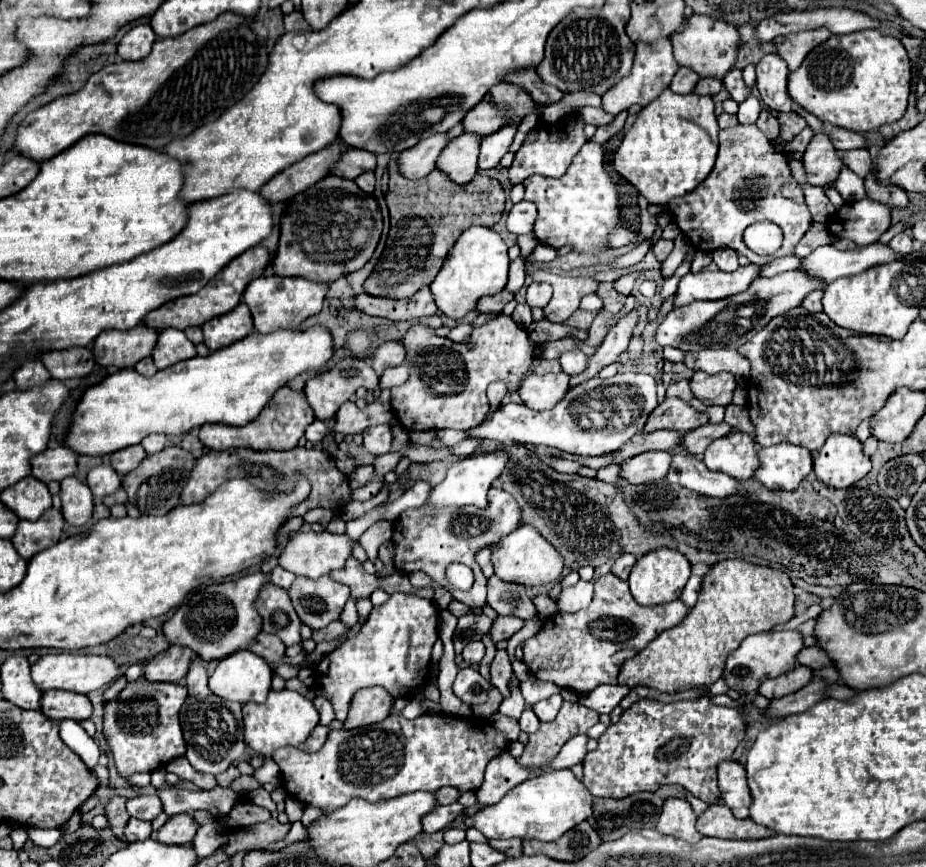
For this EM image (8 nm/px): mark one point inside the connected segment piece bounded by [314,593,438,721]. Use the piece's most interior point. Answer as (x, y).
(392, 649)

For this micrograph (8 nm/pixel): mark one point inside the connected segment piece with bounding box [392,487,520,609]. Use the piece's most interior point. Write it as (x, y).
(428, 539)

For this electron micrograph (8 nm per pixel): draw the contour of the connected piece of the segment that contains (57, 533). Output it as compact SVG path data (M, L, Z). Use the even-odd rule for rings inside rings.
M48 509L38 521L20 521L12 543L16 551L28 561L38 551L58 543L64 529L64 517L58 509Z

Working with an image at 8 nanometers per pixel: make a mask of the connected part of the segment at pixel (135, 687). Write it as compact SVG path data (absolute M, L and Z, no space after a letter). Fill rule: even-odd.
M140 677L128 683L118 699L104 705L104 735L112 749L116 769L122 777L130 777L138 771L154 771L164 767L170 759L186 753L178 711L186 701L188 691L178 683L150 683Z

